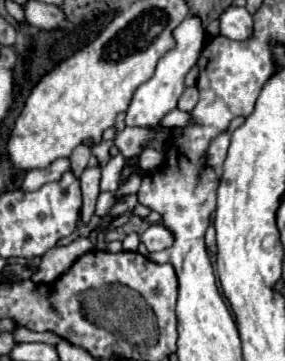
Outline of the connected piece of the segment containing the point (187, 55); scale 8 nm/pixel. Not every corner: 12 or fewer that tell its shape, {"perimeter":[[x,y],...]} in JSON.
{"perimeter":[[201,18],[173,30],[175,46],[137,88],[127,126],[157,126],[177,108],[207,38]]}

